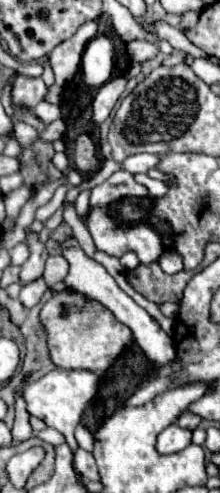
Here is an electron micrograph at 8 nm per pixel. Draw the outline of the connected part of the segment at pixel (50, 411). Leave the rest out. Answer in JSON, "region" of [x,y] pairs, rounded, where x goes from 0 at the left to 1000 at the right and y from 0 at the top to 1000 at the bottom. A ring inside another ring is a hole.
{"region":[[[245,748],[227,753],[218,761],[127,777],[100,793],[100,805],[118,813],[118,830],[136,842],[191,850],[218,866],[273,874],[309,903],[345,915],[345,899],[336,899],[336,870],[391,830],[391,822],[409,817],[409,809],[436,801],[436,789],[445,789],[445,777],[455,777],[455,765],[418,753],[373,753],[373,748],[345,748],[345,753],[282,753],[282,748]]]}

